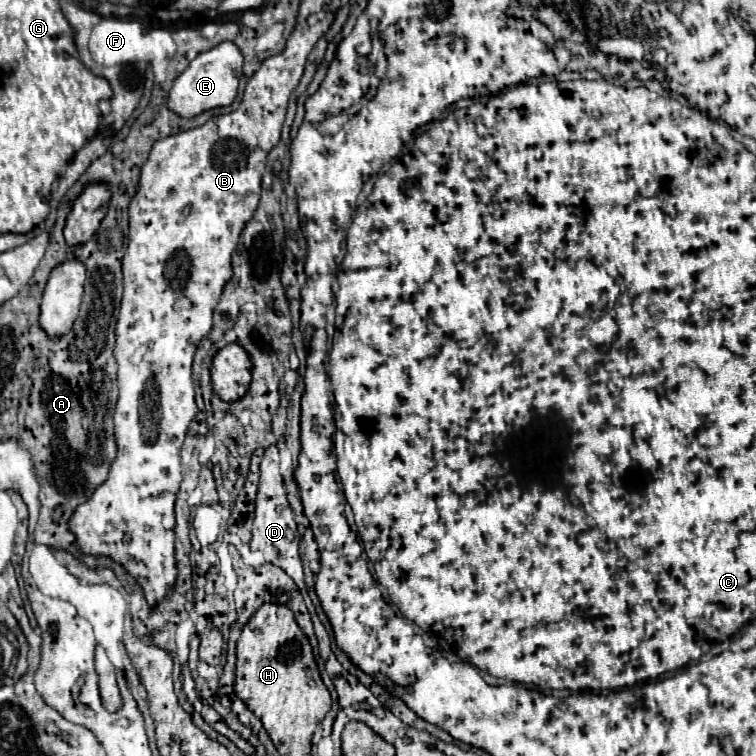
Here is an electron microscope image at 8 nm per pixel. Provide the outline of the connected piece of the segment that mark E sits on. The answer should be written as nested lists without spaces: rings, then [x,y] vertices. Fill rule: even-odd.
[[[220,42],[212,50],[198,54],[190,62],[190,66],[174,80],[174,86],[168,96],[168,108],[172,112],[178,112],[178,116],[190,118],[218,106],[230,106],[238,92],[242,66],[244,66],[244,58],[234,42]]]

